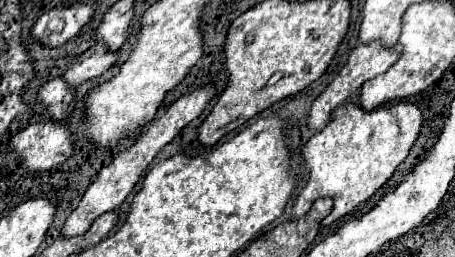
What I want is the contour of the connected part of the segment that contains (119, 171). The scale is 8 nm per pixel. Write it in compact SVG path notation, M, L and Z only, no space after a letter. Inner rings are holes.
M209 84L209 86L203 86L203 88L197 88L193 90L191 94L185 94L181 96L177 102L173 102L167 112L159 118L159 120L153 120L149 124L149 128L131 144L131 148L125 148L121 150L119 154L113 156L111 164L109 166L103 166L97 174L97 178L93 180L93 184L87 188L87 192L83 194L77 210L67 218L65 226L63 226L63 232L61 236L81 236L87 232L87 228L93 224L93 220L109 210L115 210L117 206L121 206L125 202L125 198L133 192L133 188L137 186L139 178L143 176L145 168L153 162L153 158L157 156L157 152L167 146L191 120L199 118L205 110L205 106L211 102L211 98L215 96L215 86Z

